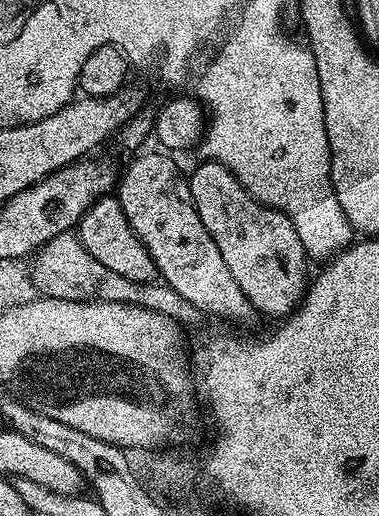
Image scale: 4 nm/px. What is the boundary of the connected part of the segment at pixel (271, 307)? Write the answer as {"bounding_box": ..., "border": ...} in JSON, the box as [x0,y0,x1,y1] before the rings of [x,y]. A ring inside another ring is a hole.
{"bounding_box":[189,160,309,320],"border":[[[210,160],[198,164],[195,171],[190,171],[189,181],[201,224],[213,236],[213,244],[217,244],[225,265],[233,272],[233,280],[241,284],[241,292],[256,311],[260,315],[272,314],[275,320],[286,318],[303,301],[309,285],[309,259],[293,220],[249,196],[225,164]]]}

